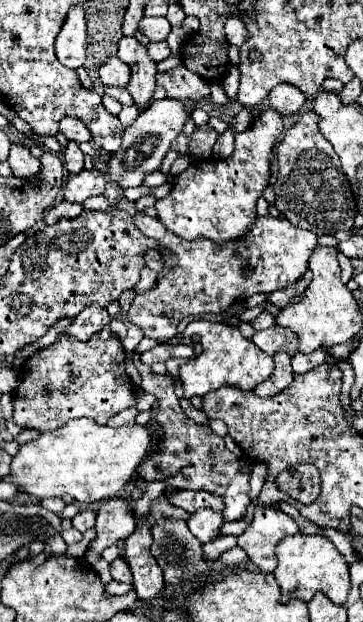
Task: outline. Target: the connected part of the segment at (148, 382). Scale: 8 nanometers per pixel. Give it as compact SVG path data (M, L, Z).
M133 351L131 357L143 377L145 393L153 393L157 397L157 407L155 407L151 425L157 429L159 439L161 439L161 445L157 447L157 455L151 455L151 459L147 459L147 461L143 461L143 465L139 465L139 469L137 469L139 475L149 481L163 479L171 487L177 487L177 489L209 491L213 495L223 495L229 485L229 479L239 469L237 455L225 447L223 439L217 437L211 431L211 427L197 425L183 413L183 409L179 405L179 397L175 395L175 381L171 375L153 373L149 365L141 363L137 351Z

